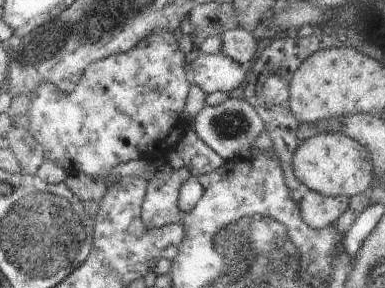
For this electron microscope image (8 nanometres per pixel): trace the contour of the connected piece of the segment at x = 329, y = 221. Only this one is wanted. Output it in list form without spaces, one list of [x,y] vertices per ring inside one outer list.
[[[309,190],[298,203],[302,221],[312,229],[322,229],[335,224],[349,208],[346,196],[323,196]]]

